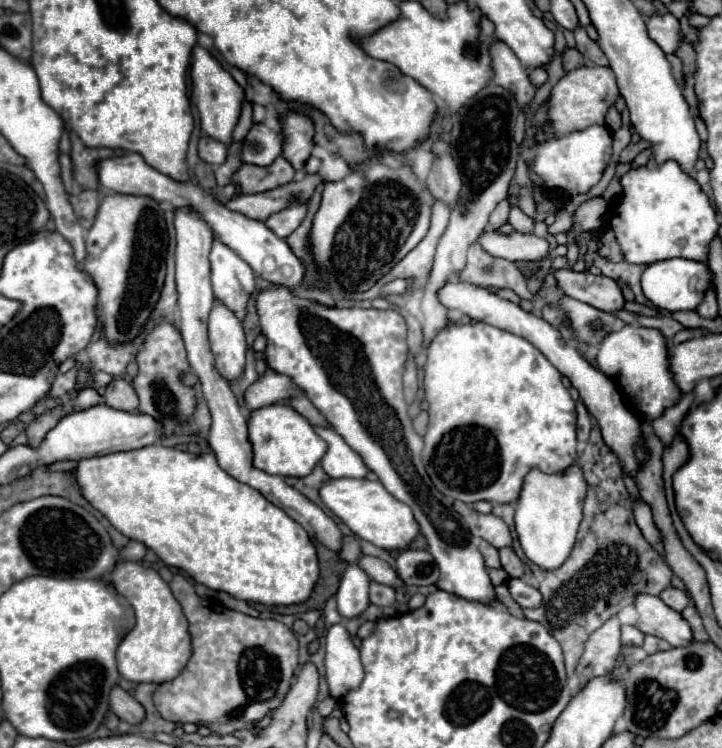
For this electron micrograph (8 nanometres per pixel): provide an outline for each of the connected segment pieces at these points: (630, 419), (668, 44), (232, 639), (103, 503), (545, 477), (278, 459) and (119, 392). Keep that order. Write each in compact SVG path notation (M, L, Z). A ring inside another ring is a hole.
M447 280L445 286L441 286L437 290L437 298L439 302L447 308L447 310L461 310L463 314L467 314L473 320L481 320L485 324L497 326L501 330L513 332L525 340L529 340L533 346L537 346L547 360L563 374L571 380L571 384L579 390L581 400L585 402L587 410L591 412L591 416L597 420L603 440L607 442L607 446L619 456L621 466L627 474L635 474L635 470L639 468L641 460L647 460L649 456L645 454L643 446L641 446L641 422L635 418L633 412L629 412L629 408L625 408L621 394L617 392L617 386L609 380L609 376L605 376L601 370L593 368L579 352L577 348L569 346L569 342L561 336L561 332L553 326L549 326L543 318L525 312L519 304L513 304L505 298L501 298L495 292L489 292L483 286L475 286L471 282L463 282L463 280Z
M655 12L645 20L649 38L665 52L673 54L679 48L679 20L673 14Z
M177 574L169 586L189 622L193 654L187 666L183 668L183 672L175 680L163 682L157 686L153 694L155 710L173 724L193 722L193 724L209 726L209 728L227 728L227 732L253 728L263 716L267 716L271 710L275 710L283 702L283 698L287 696L291 688L291 678L297 668L295 632L277 620L251 618L247 614L229 610L215 600L199 598L195 594L193 584L183 574Z
M151 444L139 450L79 460L73 478L85 500L99 510L113 528L131 540L143 542L167 566L185 570L197 584L269 606L305 602L313 592L319 578L319 562L305 528L265 500L257 490L223 472L213 454L197 456L177 448Z
M531 470L527 474L525 486L517 502L515 530L529 562L533 562L545 572L553 572L561 568L561 564L565 564L577 538L585 492L587 484L581 472L543 474L539 470Z
M277 402L253 410L249 414L247 428L249 428L249 442L253 446L253 466L269 474L299 476L299 478L307 476L327 450L327 444L315 434L313 426L287 404Z
M125 378L111 380L111 384L105 388L103 402L107 406L111 406L115 410L123 410L123 412L135 412L137 404L139 404L133 386Z

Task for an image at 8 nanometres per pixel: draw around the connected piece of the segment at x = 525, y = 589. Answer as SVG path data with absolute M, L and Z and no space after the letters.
M509 578L507 588L513 596L513 600L521 608L537 608L541 604L541 592L529 584L525 584L521 578Z

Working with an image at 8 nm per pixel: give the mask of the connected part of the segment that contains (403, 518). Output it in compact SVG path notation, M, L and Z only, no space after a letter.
M329 478L319 488L319 496L321 496L323 504L349 526L351 532L355 532L359 538L363 538L383 550L407 548L419 532L419 524L415 522L411 508L407 504L401 504L395 496L391 496L379 480Z

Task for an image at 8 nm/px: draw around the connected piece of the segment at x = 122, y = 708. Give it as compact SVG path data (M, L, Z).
M113 686L113 692L109 692L109 710L129 724L139 724L145 716L143 706L121 686Z

